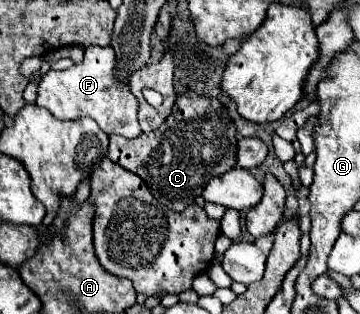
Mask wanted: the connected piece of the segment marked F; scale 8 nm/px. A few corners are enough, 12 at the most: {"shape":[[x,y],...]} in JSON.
{"shape":[[114,50],[50,70],[36,104],[60,120],[90,116],[136,138],[138,100],[114,76]]}

